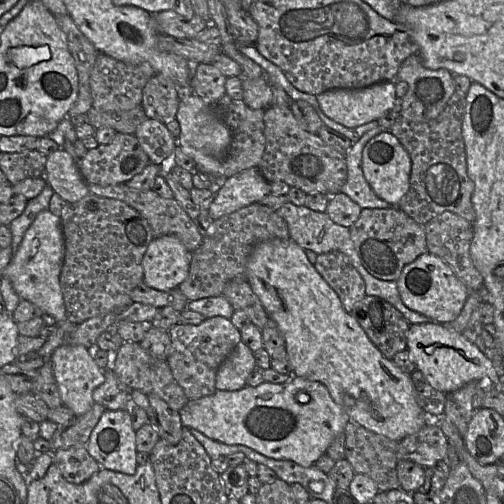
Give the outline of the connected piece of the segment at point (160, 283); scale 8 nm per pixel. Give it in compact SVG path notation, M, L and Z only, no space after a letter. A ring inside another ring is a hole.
M174 235L154 238L143 257L144 283L169 291L188 277L192 252Z

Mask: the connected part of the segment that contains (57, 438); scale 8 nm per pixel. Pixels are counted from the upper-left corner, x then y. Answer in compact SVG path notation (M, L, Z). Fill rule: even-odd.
M94 403L85 414L58 425L50 440L51 451L54 453L57 450L73 446L86 446L91 432L105 411L106 408L103 405Z

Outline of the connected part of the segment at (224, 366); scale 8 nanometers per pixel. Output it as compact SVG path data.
M241 341L219 367L216 374L216 389L237 391L244 388L255 368L254 352Z

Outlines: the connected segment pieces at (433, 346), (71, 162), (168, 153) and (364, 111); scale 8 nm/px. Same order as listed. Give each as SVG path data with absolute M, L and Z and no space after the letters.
M436 322L411 324L406 340L410 360L438 391L450 393L468 382L479 381L483 377L488 377L491 385L498 383L498 374L492 362L462 333L451 327Z
M62 148L47 156L44 178L67 203L77 202L89 193L77 161Z
M152 118L144 120L137 127L134 135L148 155L150 163L159 166L162 166L161 163L165 162L165 159L173 157L178 145L166 124Z
M395 79L362 89L331 89L316 96L326 116L349 128L378 120L396 101Z

